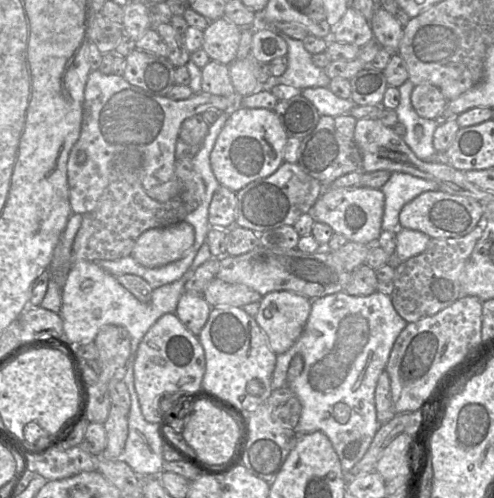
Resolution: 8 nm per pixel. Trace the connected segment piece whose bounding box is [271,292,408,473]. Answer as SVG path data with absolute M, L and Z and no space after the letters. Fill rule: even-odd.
M337 292L311 301L311 311L303 332L292 347L276 357L272 389L287 385L302 405L296 431L299 434L323 432L331 441L344 473L364 456L381 425L377 420L374 398L377 381L386 368L395 340L407 324L395 311L390 295L374 292L368 296L351 296ZM295 355L301 355L303 370L287 383L288 368Z

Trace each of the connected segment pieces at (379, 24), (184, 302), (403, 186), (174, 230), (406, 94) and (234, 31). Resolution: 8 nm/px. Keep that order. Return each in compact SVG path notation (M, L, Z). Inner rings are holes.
M378 6L370 20L374 40L384 49L396 53L403 34L403 26L397 18Z
M184 291L179 298L175 314L190 332L198 336L208 320L211 309L201 293Z
M392 172L389 180L380 188L384 194L382 231L397 231L399 214L404 205L426 191L439 190L438 185L423 178L403 172Z
M185 221L148 229L136 240L131 256L144 267L159 268L185 257L194 240L194 228Z
M408 79L398 87L400 102L395 109L399 123L406 128L403 140L417 158L433 162L436 150L433 146L433 135L438 127L434 119L420 117L411 103L411 94L415 85Z
M225 17L210 21L203 30L202 49L212 61L224 65L236 60L242 28Z

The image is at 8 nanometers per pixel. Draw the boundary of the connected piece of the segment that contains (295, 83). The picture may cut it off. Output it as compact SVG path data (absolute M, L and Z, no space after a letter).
M282 32L279 33L288 46L286 55L288 66L283 75L278 77L271 75L265 83L261 84L261 89L271 91L273 87L280 84L298 89L328 87L331 79L323 68L313 64L312 54L304 48L303 42Z

